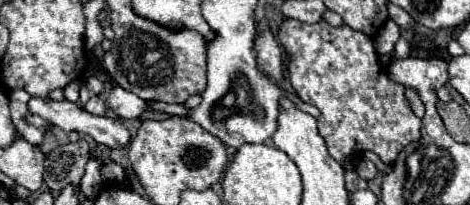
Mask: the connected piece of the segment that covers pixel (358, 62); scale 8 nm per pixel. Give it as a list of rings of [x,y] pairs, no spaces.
[[[285,18],[277,30],[277,40],[289,58],[289,82],[297,96],[319,108],[319,134],[325,146],[341,166],[347,160],[361,158],[363,152],[375,152],[385,164],[393,166],[399,152],[411,142],[421,140],[421,118],[413,114],[405,98],[407,88],[391,82],[379,62],[373,40],[351,30],[347,24],[335,28],[331,24],[303,24]]]

